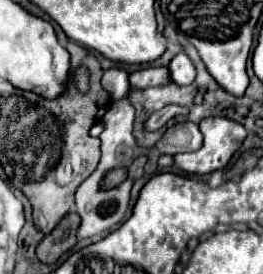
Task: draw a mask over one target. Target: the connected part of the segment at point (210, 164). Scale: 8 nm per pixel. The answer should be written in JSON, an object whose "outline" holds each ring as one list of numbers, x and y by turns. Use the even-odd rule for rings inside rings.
{"outline":[[206,117,200,121,200,131,204,135,202,147,192,153,176,155,176,165,186,173,210,173,228,165,230,157,242,145,246,137,244,125,224,119,224,117]]}

